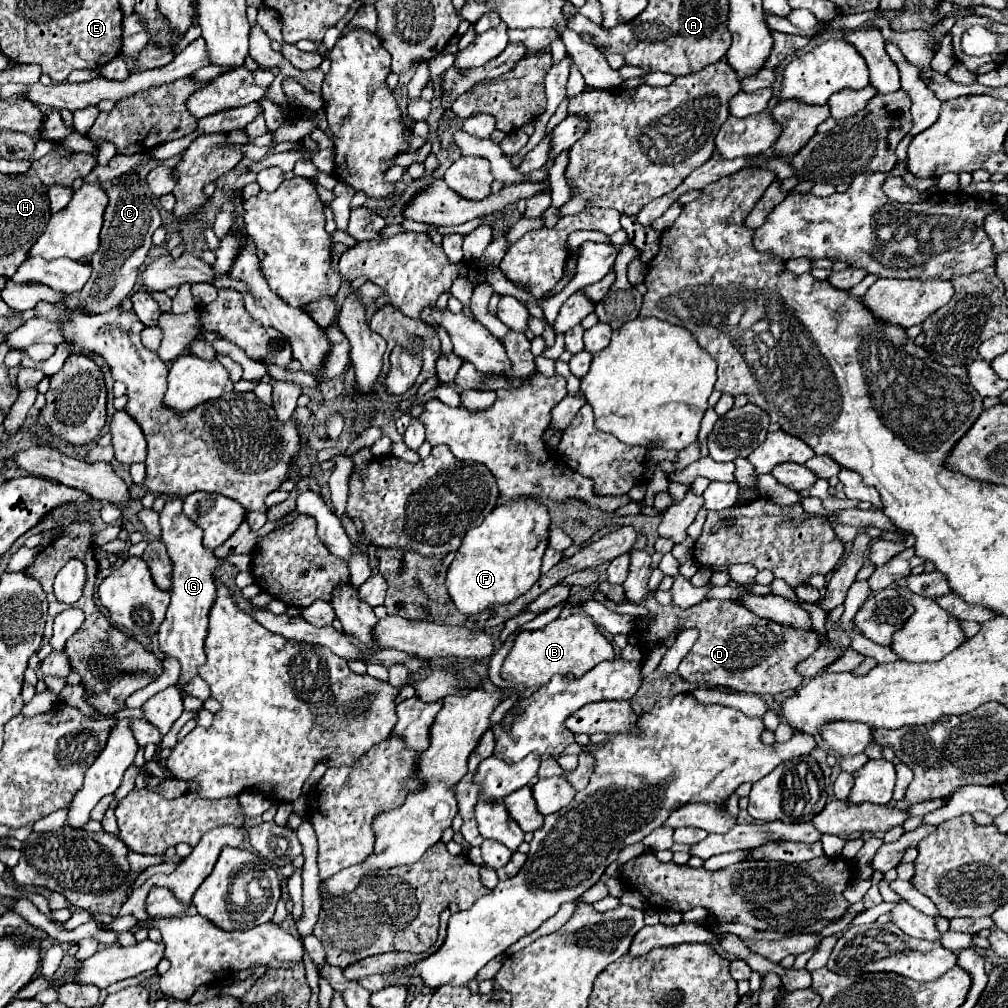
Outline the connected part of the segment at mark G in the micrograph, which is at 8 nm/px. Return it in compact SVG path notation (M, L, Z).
M168 498L164 510L160 512L160 526L162 526L162 542L168 548L168 554L174 562L174 574L172 574L172 602L168 606L166 618L158 632L160 650L164 656L178 658L182 664L180 680L188 682L198 674L198 666L206 662L204 654L204 636L208 632L208 610L214 604L216 598L216 584L214 584L214 568L220 562L230 562L237 565L241 572L251 570L252 556L248 554L232 554L224 560L218 560L210 550L204 550L202 544L202 530L196 528L194 522L186 518L182 512L182 500L180 498Z

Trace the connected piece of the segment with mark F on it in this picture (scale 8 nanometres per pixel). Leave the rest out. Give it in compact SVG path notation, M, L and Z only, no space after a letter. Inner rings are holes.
M518 498L496 506L484 522L472 528L448 568L446 586L462 614L480 614L490 604L508 604L528 592L540 578L540 562L548 548L550 514L534 498Z

